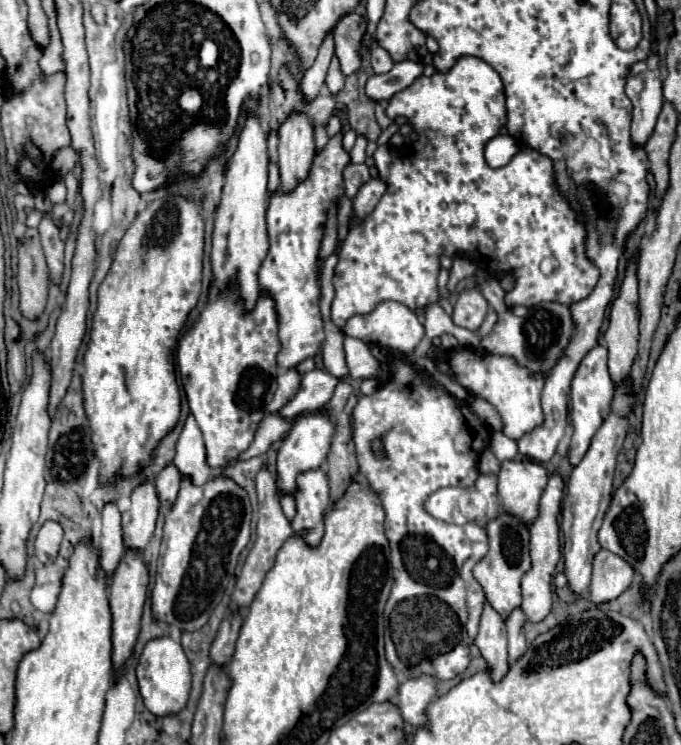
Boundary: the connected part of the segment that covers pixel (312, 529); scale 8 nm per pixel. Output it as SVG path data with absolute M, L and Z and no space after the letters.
M320 469L308 471L298 477L298 487L302 487L302 491L296 495L296 517L292 521L292 529L302 535L310 547L316 547L322 541L324 515L330 507L326 473Z

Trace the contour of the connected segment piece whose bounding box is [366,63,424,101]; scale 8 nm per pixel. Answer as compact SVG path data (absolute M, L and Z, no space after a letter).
M396 63L386 75L374 75L366 83L366 95L374 101L390 99L394 93L410 87L424 71L422 63Z

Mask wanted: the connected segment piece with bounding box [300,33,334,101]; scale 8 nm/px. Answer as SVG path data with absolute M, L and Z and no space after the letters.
M330 33L324 39L314 65L304 73L304 77L300 81L300 93L304 95L306 101L314 101L318 97L318 93L322 91L322 85L324 85L326 71L328 71L332 55L334 55L334 41L332 41L332 33Z

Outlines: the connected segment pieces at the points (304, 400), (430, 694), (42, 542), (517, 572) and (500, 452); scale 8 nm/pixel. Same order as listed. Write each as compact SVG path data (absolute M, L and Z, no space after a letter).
M312 369L304 373L298 393L280 409L284 419L292 419L302 411L314 411L326 405L334 393L338 379L324 369Z
M422 675L422 679L410 679L400 685L398 691L398 707L412 727L422 727L426 723L426 707L436 697L436 679L430 679L430 675Z
M46 521L36 537L36 557L42 563L52 563L58 557L62 541L62 527L56 521Z
M500 513L498 519L490 521L488 527L486 527L486 533L488 533L490 551L472 569L472 573L474 573L474 579L482 587L484 595L486 595L486 601L492 605L492 609L502 619L506 619L522 603L520 581L522 581L522 575L526 575L526 571L530 569L530 553L528 553L530 533L522 523L518 523L518 519L514 519L512 515L506 515L506 513Z
M492 433L490 437L490 451L496 455L498 461L512 461L518 457L518 447L514 439L508 439L502 433Z

